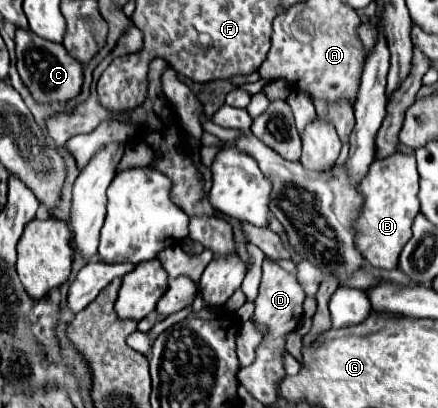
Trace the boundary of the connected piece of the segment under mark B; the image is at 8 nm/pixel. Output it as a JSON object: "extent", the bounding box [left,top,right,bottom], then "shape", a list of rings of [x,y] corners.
{"extent":[357,153,419,269],"shape":[[[393,153],[391,157],[377,159],[371,165],[369,175],[359,185],[365,203],[361,207],[361,217],[357,223],[357,247],[367,263],[381,269],[395,269],[399,263],[399,253],[411,239],[411,225],[419,213],[419,175],[415,165],[415,155]]]}

